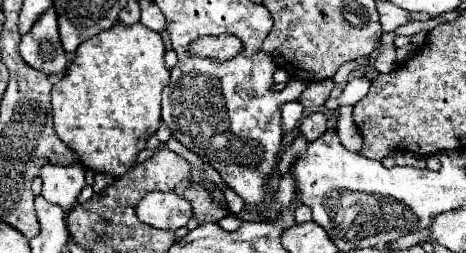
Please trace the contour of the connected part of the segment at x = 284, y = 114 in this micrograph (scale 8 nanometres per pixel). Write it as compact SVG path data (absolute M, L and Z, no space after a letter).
M284 103L280 107L280 119L282 119L284 135L288 135L296 129L298 121L302 119L302 111L304 111L304 107L300 103Z

